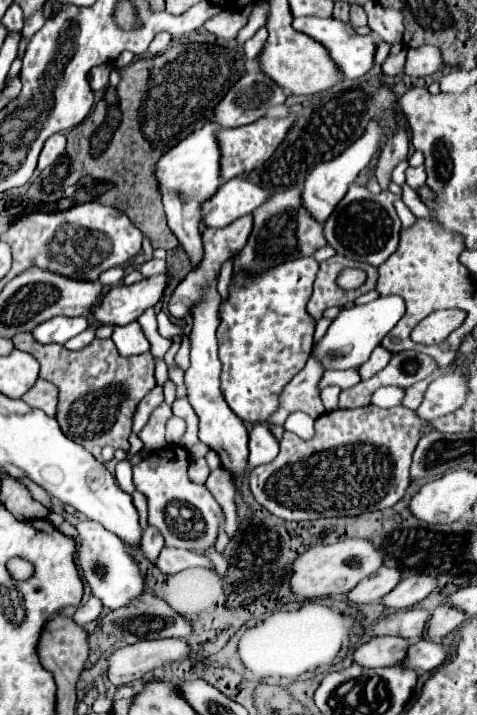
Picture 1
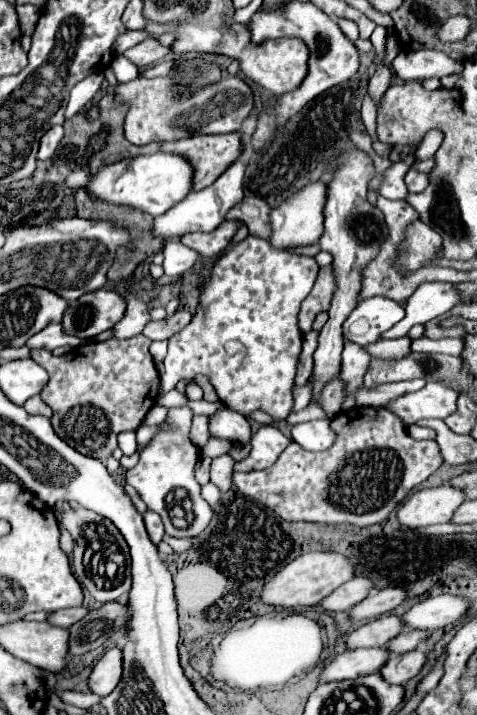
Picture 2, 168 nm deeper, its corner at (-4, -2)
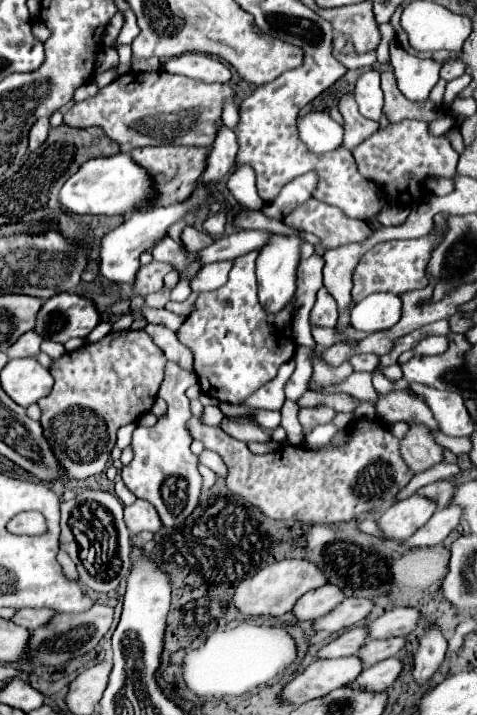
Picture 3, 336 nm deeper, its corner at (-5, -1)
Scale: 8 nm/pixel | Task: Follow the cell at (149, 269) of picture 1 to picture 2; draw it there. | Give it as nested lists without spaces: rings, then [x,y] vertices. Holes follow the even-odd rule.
[[[167,240],[165,242],[163,254],[165,254],[163,270],[165,270],[167,276],[181,276],[189,268],[193,268],[195,262],[199,260],[199,254],[195,250],[187,248],[185,244],[175,242],[175,240]]]

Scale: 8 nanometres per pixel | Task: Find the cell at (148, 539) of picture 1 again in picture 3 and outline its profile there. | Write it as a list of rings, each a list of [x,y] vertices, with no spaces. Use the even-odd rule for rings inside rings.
[[[136,499],[130,507],[124,507],[124,521],[132,533],[140,533],[140,531],[154,533],[162,527],[154,505],[144,499]]]

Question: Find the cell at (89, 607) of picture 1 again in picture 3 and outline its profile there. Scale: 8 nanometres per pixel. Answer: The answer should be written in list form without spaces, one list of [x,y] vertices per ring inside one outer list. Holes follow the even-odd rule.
[[[18,609],[10,621],[14,621],[20,627],[34,629],[34,627],[40,627],[42,623],[48,623],[52,615],[54,611],[50,609]]]

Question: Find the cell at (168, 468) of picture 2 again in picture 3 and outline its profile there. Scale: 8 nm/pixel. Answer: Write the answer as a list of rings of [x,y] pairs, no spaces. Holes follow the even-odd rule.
[[[172,361],[166,363],[166,375],[164,375],[162,387],[158,391],[158,397],[166,399],[168,413],[164,417],[160,417],[154,427],[136,427],[136,431],[132,435],[134,459],[132,459],[132,463],[128,467],[122,469],[122,481],[126,483],[126,487],[136,497],[142,497],[142,499],[150,501],[156,507],[162,525],[166,525],[166,527],[180,525],[192,513],[192,509],[198,505],[198,495],[200,495],[200,487],[202,487],[202,477],[198,473],[198,457],[190,451],[192,437],[190,437],[190,433],[186,429],[186,421],[192,417],[192,413],[190,413],[190,407],[188,407],[190,401],[184,395],[184,391],[190,385],[196,385],[196,381],[198,379],[196,379],[194,373],[182,371]],[[168,477],[184,477],[186,483],[188,483],[188,489],[186,489],[186,495],[188,495],[186,497],[186,505],[184,505],[184,509],[180,511],[179,515],[173,514],[163,501],[162,495],[160,495],[160,485]]]

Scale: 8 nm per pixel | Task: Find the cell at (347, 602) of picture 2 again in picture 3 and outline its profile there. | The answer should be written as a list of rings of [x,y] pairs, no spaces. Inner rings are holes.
[[[322,585],[314,591],[304,593],[296,601],[292,615],[296,617],[296,621],[314,621],[314,619],[326,615],[328,611],[332,611],[334,605],[338,605],[342,599],[344,599],[344,595],[342,595],[342,591],[338,591],[338,587]]]

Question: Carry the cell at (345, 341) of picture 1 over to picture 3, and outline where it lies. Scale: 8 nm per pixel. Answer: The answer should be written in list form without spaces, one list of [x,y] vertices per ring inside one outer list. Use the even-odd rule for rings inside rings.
[[[374,293],[352,307],[352,327],[364,333],[390,329],[400,321],[402,301],[390,293]]]

